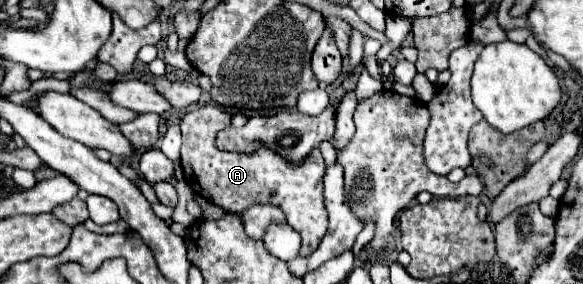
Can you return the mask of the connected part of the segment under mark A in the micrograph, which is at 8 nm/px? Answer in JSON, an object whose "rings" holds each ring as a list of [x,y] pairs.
{"rings":[[[216,104],[190,110],[180,120],[182,168],[186,182],[192,190],[196,190],[196,194],[226,208],[228,212],[242,212],[254,204],[274,204],[282,208],[288,224],[294,226],[294,230],[298,230],[302,236],[300,256],[310,256],[322,242],[328,226],[328,212],[324,208],[322,196],[322,176],[326,166],[320,150],[316,148],[310,152],[310,156],[300,166],[286,164],[282,156],[268,148],[260,148],[256,154],[220,152],[214,146],[214,138],[216,132],[226,126],[230,126],[230,114]]]}

